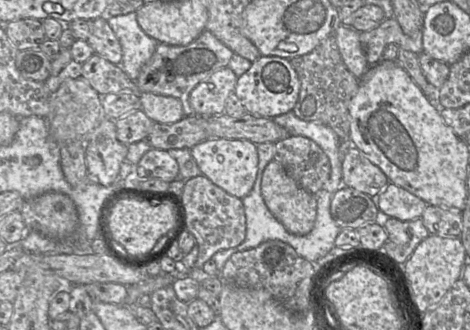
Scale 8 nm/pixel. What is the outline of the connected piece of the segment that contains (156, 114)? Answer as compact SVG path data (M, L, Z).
M141 92L140 101L143 112L155 123L175 123L185 116L181 101L175 97Z

